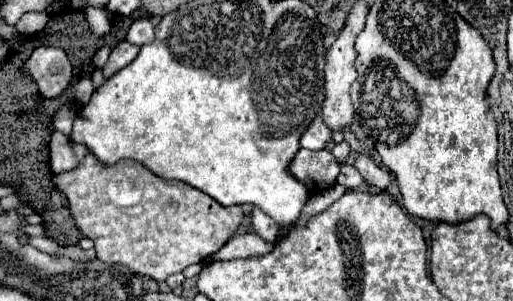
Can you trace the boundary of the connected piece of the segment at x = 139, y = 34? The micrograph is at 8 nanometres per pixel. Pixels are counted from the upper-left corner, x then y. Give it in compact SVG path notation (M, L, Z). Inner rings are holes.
M140 18L136 20L130 30L128 30L128 36L126 40L136 44L136 46L144 46L148 42L154 40L154 28L158 24L158 18Z

